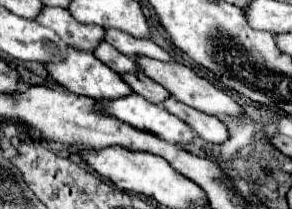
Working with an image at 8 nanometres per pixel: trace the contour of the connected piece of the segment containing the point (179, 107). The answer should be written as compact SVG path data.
M168 98L168 102L164 100L162 106L164 106L170 114L174 114L174 116L178 116L182 122L186 122L190 128L194 128L194 132L196 132L200 138L204 138L206 142L216 142L216 144L220 144L220 142L224 142L224 140L228 138L228 128L226 128L226 124L220 122L216 116L210 116L210 114L206 114L206 112L200 112L200 110L196 110L196 108L190 108L190 106L186 106L186 104L182 104L182 102L174 100L174 98Z

